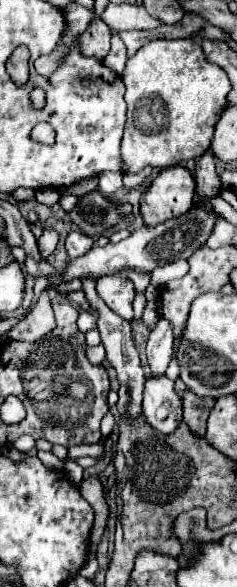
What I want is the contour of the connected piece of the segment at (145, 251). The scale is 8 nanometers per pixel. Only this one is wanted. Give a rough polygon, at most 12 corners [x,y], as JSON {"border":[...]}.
{"border":[[203,207],[69,261],[63,279],[153,271],[189,259],[215,215]]}

